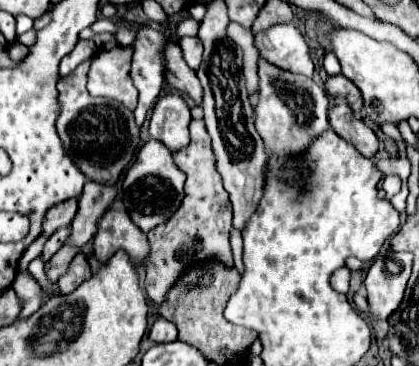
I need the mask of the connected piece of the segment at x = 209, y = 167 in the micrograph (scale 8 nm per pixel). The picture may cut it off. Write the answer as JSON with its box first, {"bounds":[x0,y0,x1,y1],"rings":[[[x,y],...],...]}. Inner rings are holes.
{"bounds":[146,121,232,305],"rings":[[[192,121],[190,123],[190,135],[192,141],[188,147],[180,149],[174,153],[174,163],[178,169],[182,169],[186,173],[186,197],[180,205],[180,209],[164,223],[164,227],[156,227],[152,231],[148,231],[148,241],[150,241],[150,255],[146,257],[146,291],[148,297],[162,305],[166,303],[166,293],[170,291],[170,287],[186,273],[188,265],[192,261],[204,261],[204,259],[216,259],[220,263],[224,263],[226,267],[232,267],[232,249],[230,249],[230,229],[232,229],[232,205],[230,205],[230,197],[228,191],[222,185],[222,177],[216,171],[216,157],[212,153],[212,139],[206,131],[204,121]]]}

